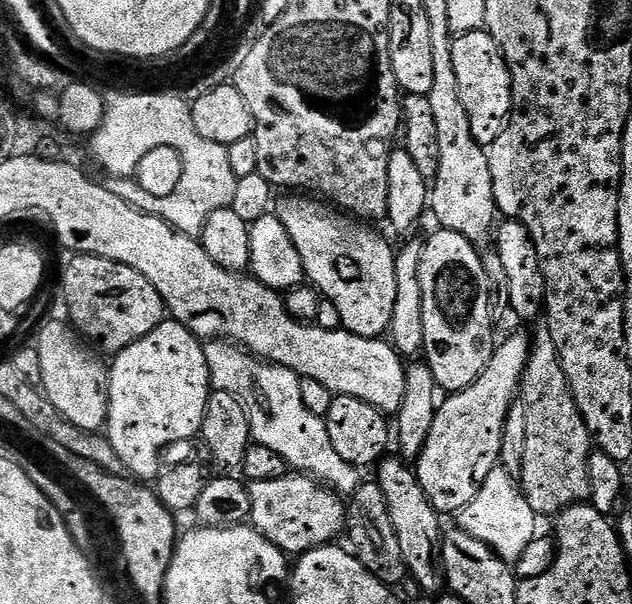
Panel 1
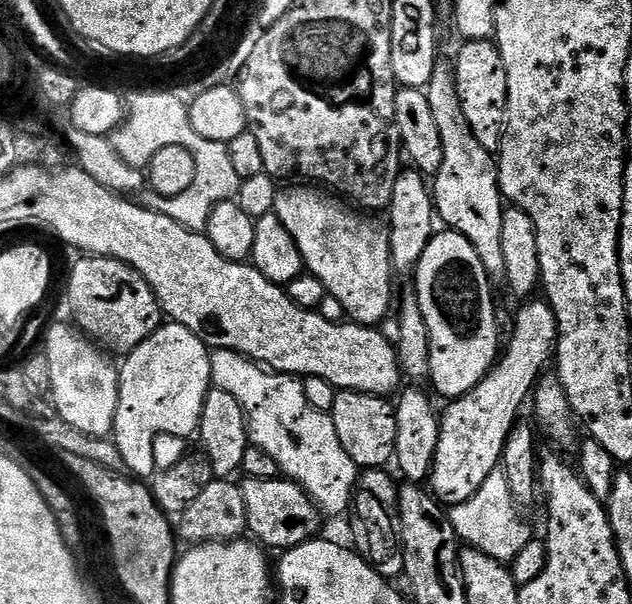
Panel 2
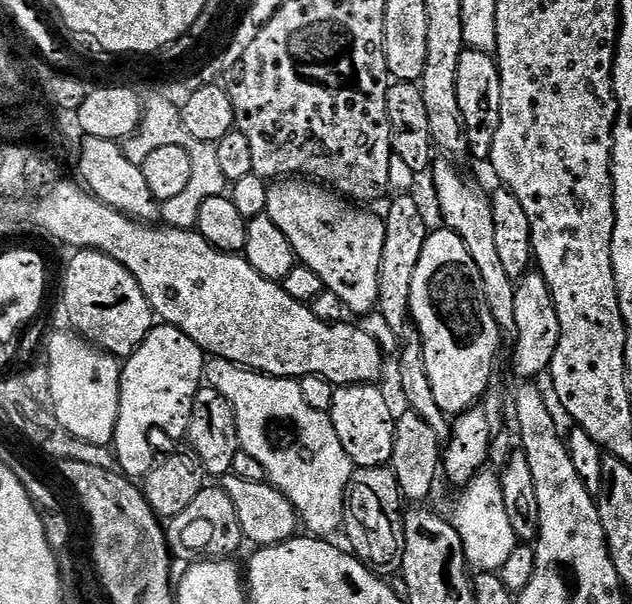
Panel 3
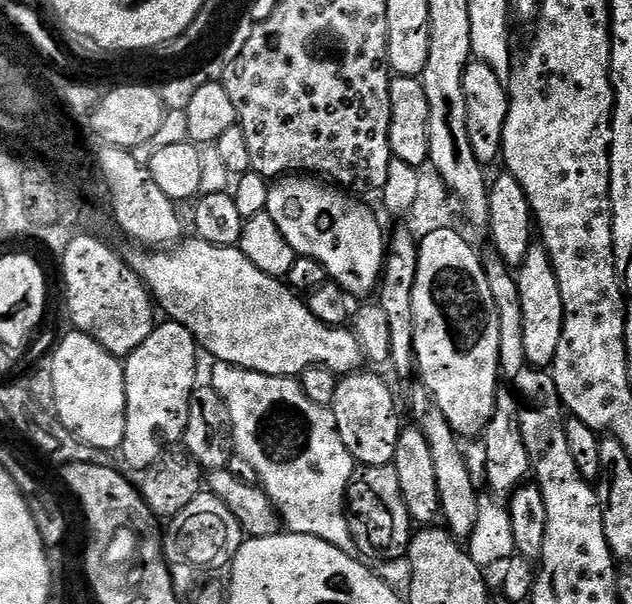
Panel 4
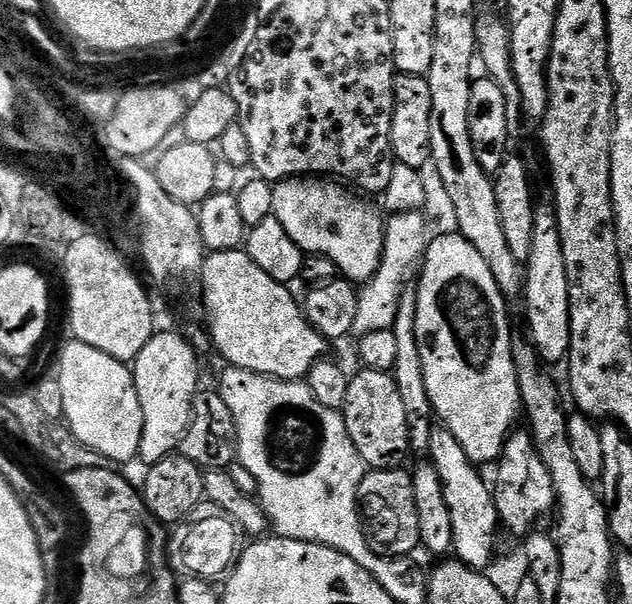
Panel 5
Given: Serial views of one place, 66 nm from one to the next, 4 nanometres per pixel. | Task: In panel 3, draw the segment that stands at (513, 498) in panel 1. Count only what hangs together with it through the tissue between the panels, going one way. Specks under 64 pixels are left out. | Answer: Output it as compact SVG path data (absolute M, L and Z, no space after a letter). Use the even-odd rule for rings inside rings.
M483 469L465 487L454 514L451 513L452 525L458 530L462 538L463 552L469 565L477 571L498 572L511 551L515 550L520 541L516 531L510 523L510 516L506 511L506 502L502 493L499 473L493 469Z

